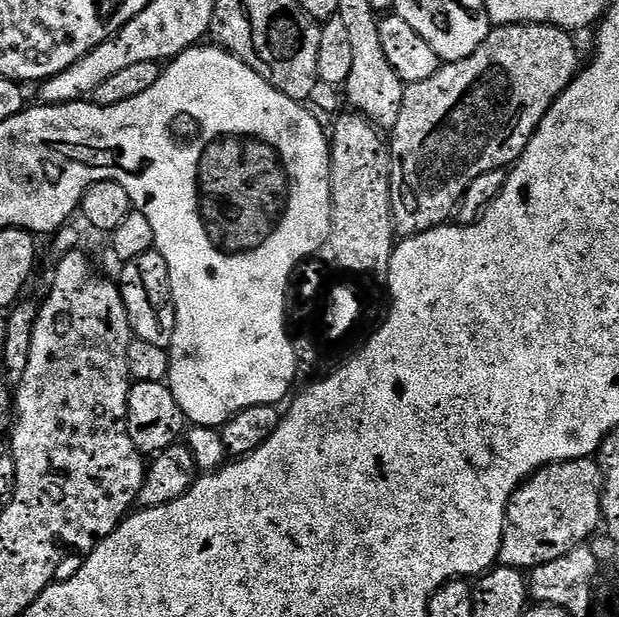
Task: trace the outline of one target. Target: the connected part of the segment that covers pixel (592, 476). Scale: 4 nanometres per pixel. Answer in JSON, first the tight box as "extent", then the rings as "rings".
{"extent":[500,458,602,569],"rings":[[[593,458],[550,463],[530,476],[510,499],[500,563],[503,567],[533,569],[556,557],[564,557],[573,547],[581,547],[602,523],[602,468]]]}

